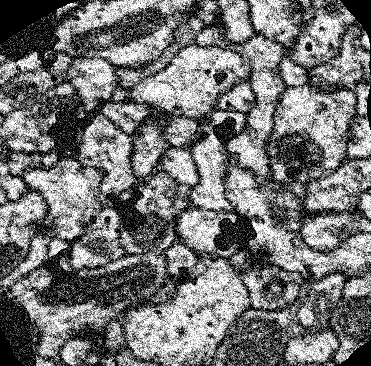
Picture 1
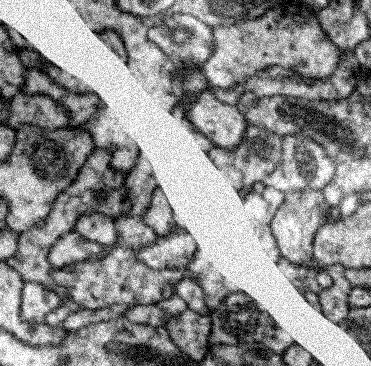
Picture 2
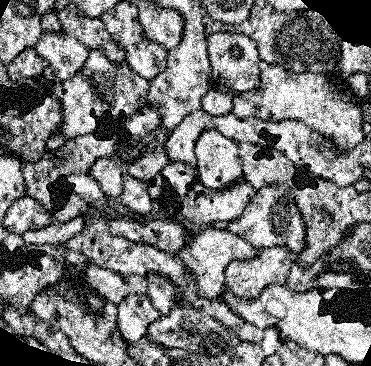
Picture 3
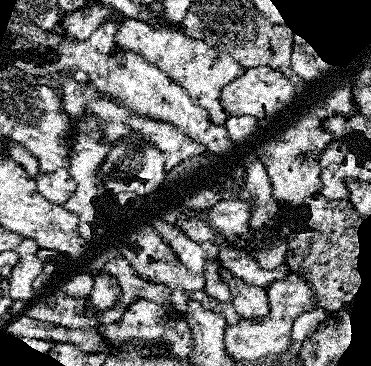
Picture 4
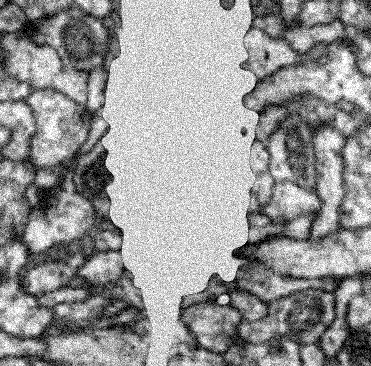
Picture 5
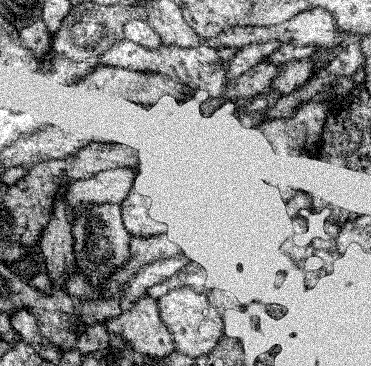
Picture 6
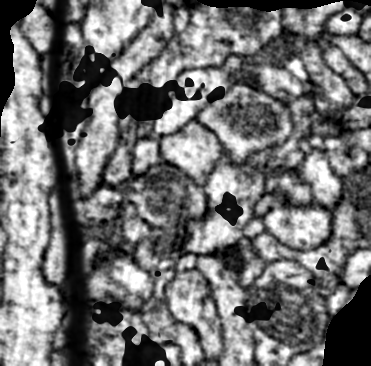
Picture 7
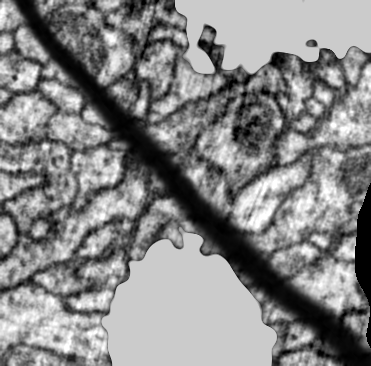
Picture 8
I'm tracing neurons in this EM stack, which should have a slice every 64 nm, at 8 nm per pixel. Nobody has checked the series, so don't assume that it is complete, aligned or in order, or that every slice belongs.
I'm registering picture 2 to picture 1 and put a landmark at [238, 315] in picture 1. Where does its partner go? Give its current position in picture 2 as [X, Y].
[229, 29]

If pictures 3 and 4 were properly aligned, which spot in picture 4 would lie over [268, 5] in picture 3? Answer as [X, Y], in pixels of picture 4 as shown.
[282, 31]

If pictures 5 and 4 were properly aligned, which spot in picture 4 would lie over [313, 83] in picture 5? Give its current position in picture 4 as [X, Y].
[130, 69]

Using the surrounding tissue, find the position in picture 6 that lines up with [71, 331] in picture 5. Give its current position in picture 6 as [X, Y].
[266, 23]

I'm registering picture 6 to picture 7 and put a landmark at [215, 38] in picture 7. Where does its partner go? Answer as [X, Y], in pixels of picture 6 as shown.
[31, 206]

